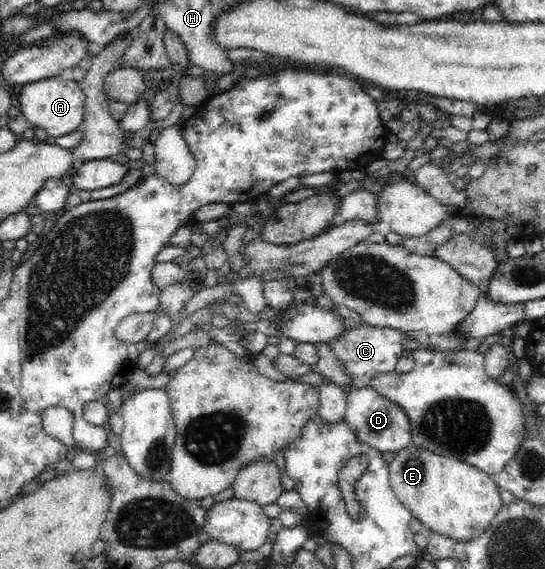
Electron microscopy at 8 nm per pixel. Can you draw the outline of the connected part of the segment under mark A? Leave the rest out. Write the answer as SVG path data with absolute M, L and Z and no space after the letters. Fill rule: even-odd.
M60 76L38 80L24 85L20 92L21 114L30 127L45 130L50 138L66 136L78 130L84 122L84 90L75 80L64 80Z

